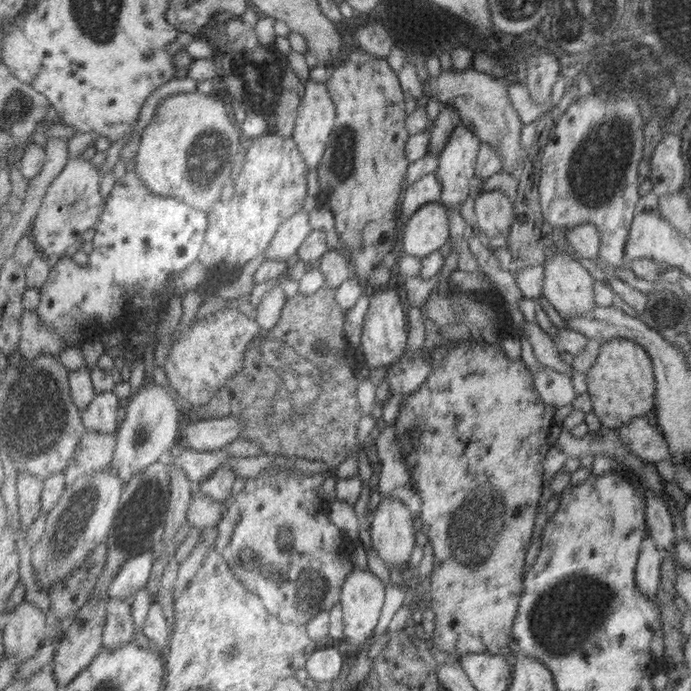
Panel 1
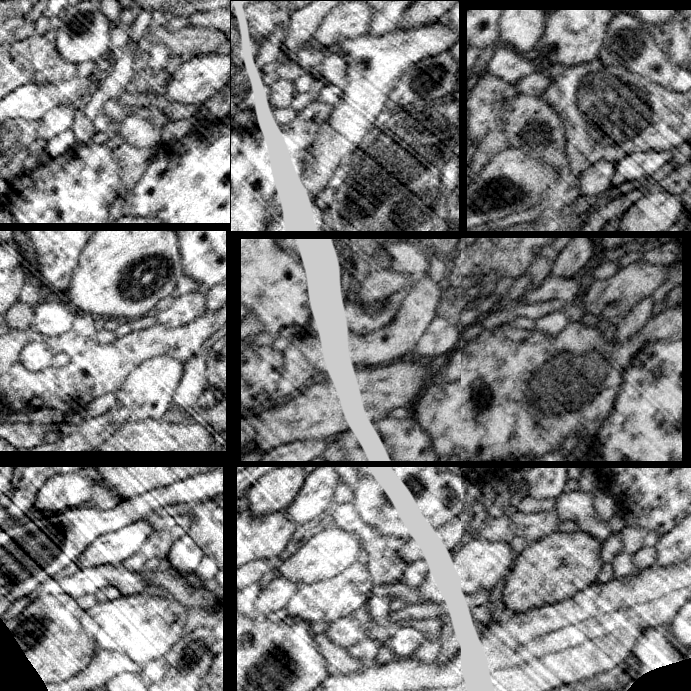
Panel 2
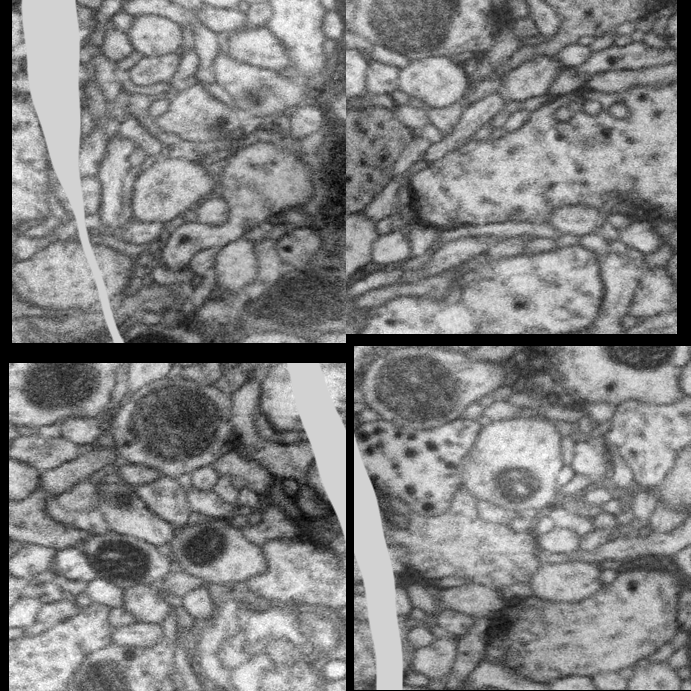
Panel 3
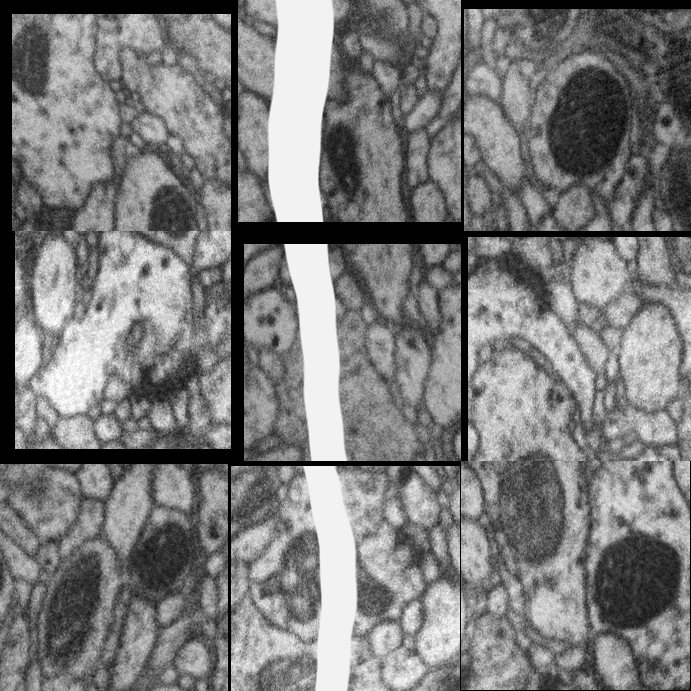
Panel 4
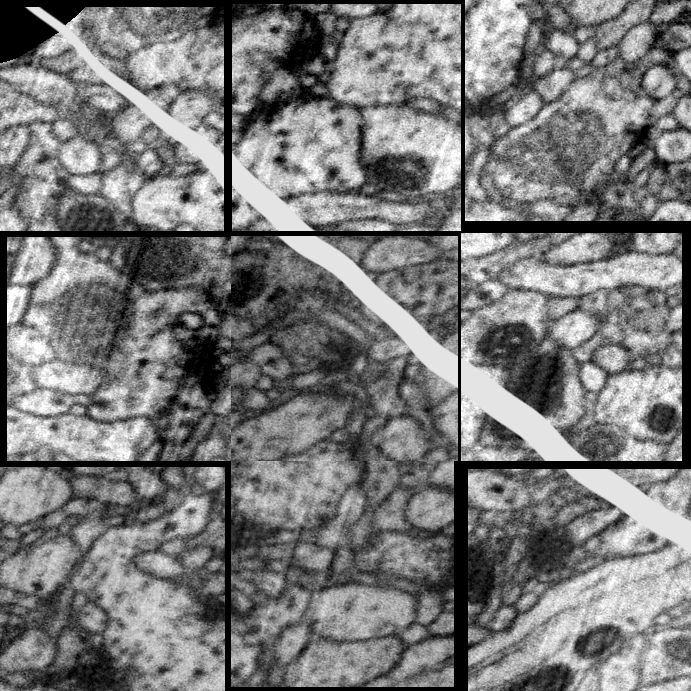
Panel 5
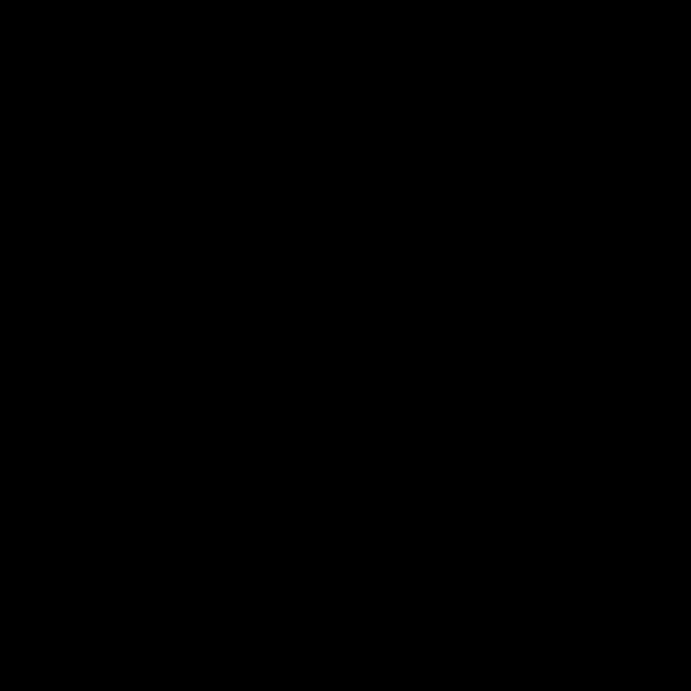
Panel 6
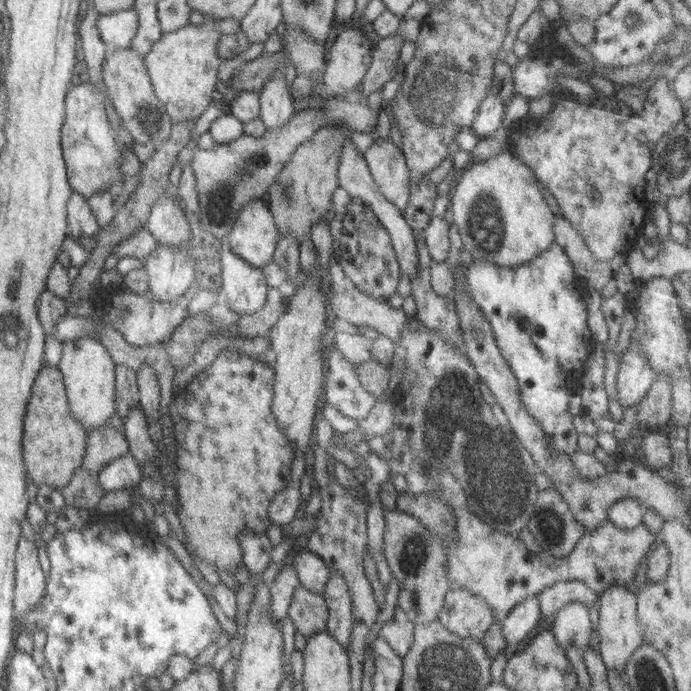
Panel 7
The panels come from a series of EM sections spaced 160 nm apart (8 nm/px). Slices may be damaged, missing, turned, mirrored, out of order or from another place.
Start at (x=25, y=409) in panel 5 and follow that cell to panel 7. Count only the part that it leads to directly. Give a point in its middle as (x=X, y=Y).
(x=398, y=633)

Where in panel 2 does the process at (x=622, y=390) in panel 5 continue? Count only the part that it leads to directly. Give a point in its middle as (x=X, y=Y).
(x=143, y=629)

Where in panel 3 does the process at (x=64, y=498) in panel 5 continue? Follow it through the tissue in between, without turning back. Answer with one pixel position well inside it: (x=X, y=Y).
(x=438, y=82)

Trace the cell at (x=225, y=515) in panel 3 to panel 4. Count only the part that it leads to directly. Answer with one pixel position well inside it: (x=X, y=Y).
(x=98, y=481)

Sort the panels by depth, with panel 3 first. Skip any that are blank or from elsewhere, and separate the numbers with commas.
3, 1, 4, 2, 7, 5

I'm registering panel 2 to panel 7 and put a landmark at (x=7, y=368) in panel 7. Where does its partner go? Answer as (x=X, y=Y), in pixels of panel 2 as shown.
(x=532, y=637)

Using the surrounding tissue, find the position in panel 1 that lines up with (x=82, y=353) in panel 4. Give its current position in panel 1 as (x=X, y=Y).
(x=76, y=298)

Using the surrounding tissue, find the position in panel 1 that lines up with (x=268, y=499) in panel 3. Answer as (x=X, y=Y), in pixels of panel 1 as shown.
(x=123, y=329)

